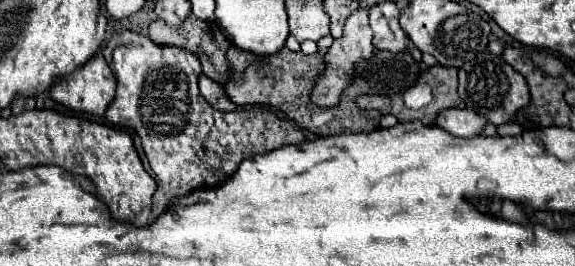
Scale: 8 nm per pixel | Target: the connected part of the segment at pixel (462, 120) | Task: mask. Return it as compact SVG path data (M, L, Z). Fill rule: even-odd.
M445 108L437 116L439 128L451 132L453 136L471 138L481 134L483 126L487 124L485 118L477 116L473 110L459 110L459 108Z

